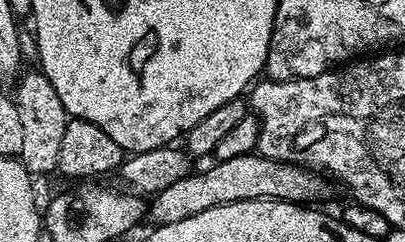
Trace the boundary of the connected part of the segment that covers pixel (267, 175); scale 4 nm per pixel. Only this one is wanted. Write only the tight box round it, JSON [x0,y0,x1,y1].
[148,154,327,225]

